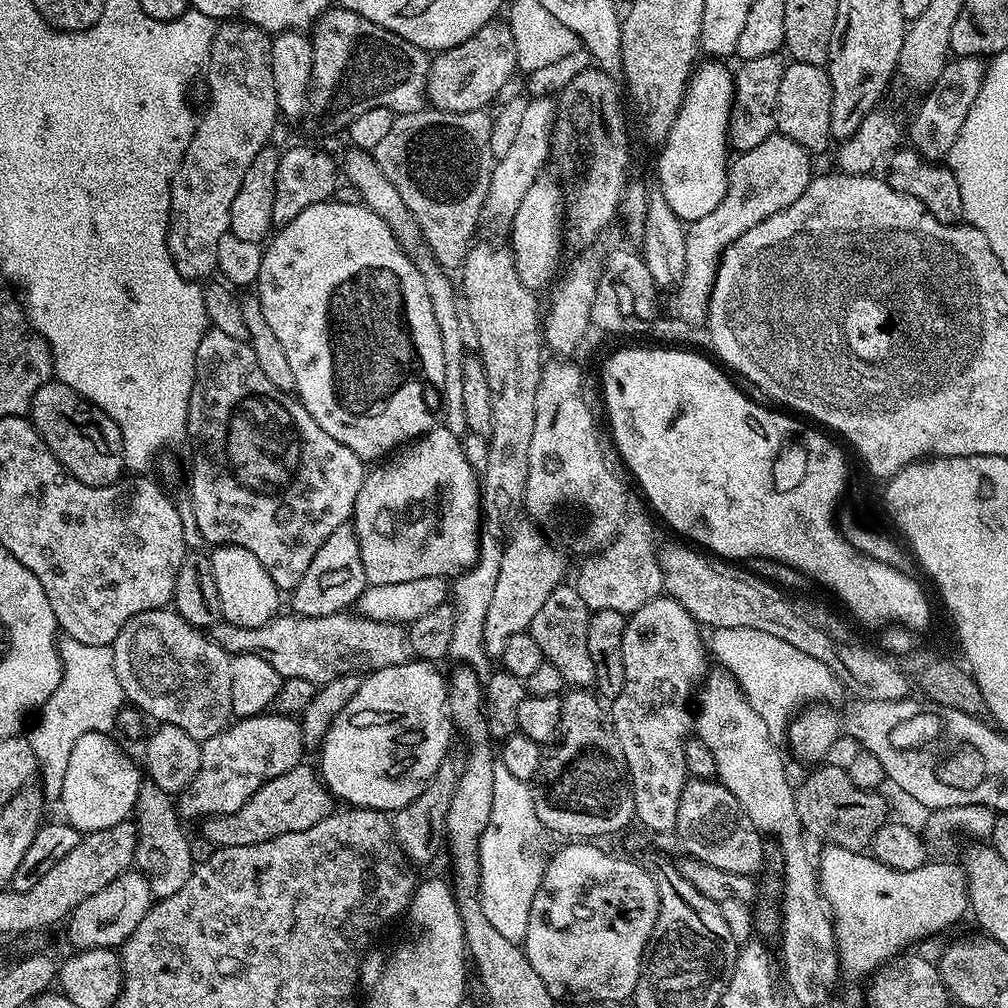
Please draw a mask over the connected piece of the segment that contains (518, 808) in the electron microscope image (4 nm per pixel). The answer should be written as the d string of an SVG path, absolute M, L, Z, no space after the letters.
M497 762L494 766L494 806L480 839L480 905L486 910L490 926L494 926L502 938L517 942L524 939L530 906L534 894L538 894L546 867L544 835L546 829L536 813L532 788Z

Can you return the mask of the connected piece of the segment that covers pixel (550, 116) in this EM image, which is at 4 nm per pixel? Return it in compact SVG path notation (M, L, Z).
M528 100L526 110L522 113L522 122L518 126L518 131L510 151L495 161L492 165L492 177L490 178L490 190L484 199L484 210L482 213L485 221L492 224L511 225L514 214L518 206L522 206L522 198L526 198L526 190L534 186L536 180L541 179L540 167L550 160L552 149L552 130L556 127L558 115L558 104L552 100Z

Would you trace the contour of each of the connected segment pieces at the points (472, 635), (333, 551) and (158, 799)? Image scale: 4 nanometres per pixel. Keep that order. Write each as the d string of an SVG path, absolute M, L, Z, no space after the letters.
M481 535L480 553L475 564L459 573L450 584L450 600L456 609L456 625L454 638L450 642L450 656L469 668L483 670L490 661L484 650L483 628L486 626L490 598L493 597L494 586L497 585L504 547L501 537Z
M351 523L343 524L338 526L338 530L334 530L334 534L330 534L330 538L326 538L326 542L322 542L322 547L318 554L314 554L306 574L302 574L302 582L291 589L291 611L298 616L329 616L351 609L359 601L367 584L356 529Z
M144 782L137 796L134 811L136 826L136 859L135 867L146 878L146 882L156 900L170 898L186 886L194 867L190 858L190 836L180 829L182 823L174 800L169 793L163 792L157 784Z

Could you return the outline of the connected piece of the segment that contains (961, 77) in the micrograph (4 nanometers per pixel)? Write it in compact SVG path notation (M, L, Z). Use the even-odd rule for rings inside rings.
M979 56L949 59L942 74L938 74L938 82L934 82L934 86L923 93L921 100L924 101L912 120L911 147L933 162L943 161L947 157L962 130L962 122L966 122L966 114L970 114L970 106L974 106L974 98L978 98L985 71L985 61Z

